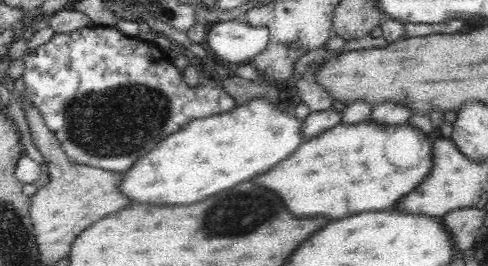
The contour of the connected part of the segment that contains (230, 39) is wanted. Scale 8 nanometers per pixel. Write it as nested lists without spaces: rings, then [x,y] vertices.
[[[242,18],[227,22],[215,21],[206,36],[216,59],[233,68],[252,64],[252,60],[270,44],[266,27],[250,26]]]

